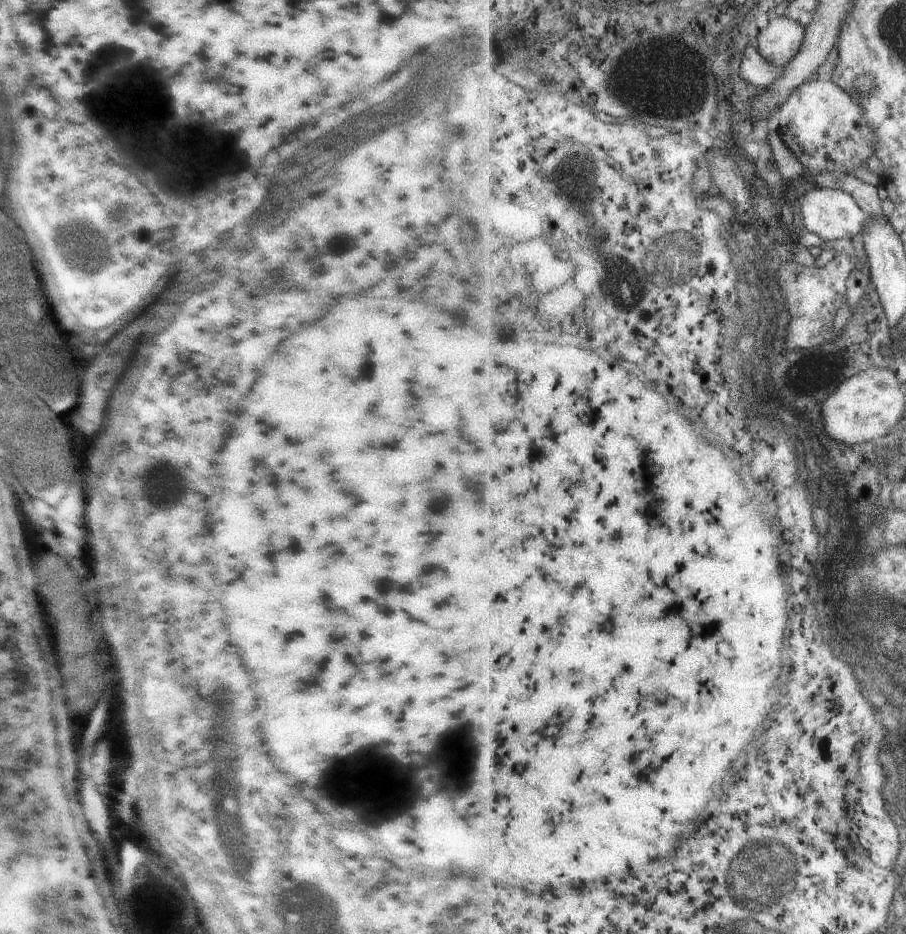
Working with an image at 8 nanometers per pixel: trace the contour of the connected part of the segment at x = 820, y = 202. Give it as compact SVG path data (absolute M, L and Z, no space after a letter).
M817 187L801 198L801 213L805 218L805 228L819 236L823 241L851 239L856 234L863 234L869 216L851 194L843 190Z

